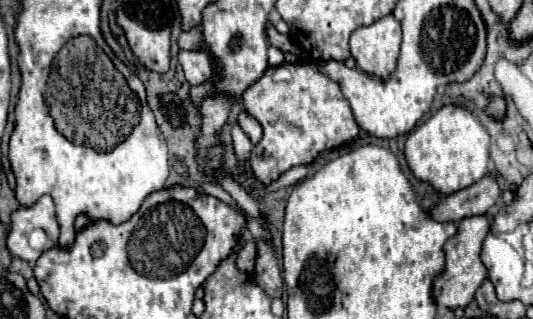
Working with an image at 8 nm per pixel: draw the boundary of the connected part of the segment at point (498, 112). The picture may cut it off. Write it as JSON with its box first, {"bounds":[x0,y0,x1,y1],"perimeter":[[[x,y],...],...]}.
{"bounds":[484,97,506,119],"perimeter":[[[492,97],[484,109],[492,119],[502,119],[506,115],[506,99],[504,97]]]}

